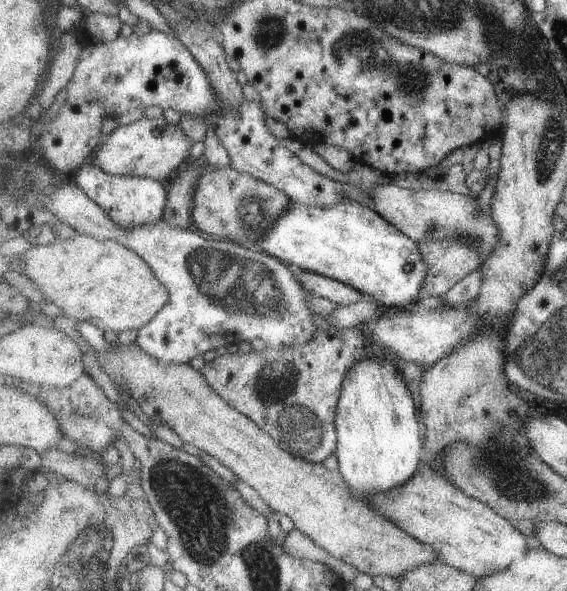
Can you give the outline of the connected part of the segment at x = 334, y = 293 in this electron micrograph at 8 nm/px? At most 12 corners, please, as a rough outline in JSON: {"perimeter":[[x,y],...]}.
{"perimeter":[[302,271],[305,292],[338,305],[364,299],[363,292],[311,271]]}

